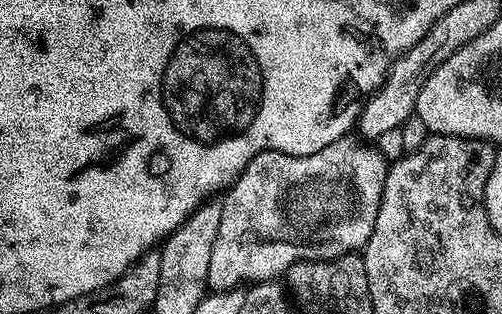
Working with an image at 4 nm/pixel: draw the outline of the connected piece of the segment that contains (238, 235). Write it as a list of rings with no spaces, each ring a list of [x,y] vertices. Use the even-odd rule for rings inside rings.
[[[345,136],[334,140],[334,144],[326,144],[318,152],[310,152],[310,156],[290,156],[280,150],[263,150],[258,156],[246,164],[246,168],[228,187],[223,195],[222,220],[218,224],[218,236],[214,236],[214,252],[210,252],[210,272],[208,273],[207,289],[212,292],[234,290],[245,284],[255,284],[276,280],[296,262],[329,262],[332,258],[341,258],[344,254],[355,254],[363,251],[364,245],[370,240],[370,232],[374,232],[374,220],[378,220],[378,208],[382,200],[382,192],[388,175],[389,160],[384,157],[375,145],[367,146],[359,137]]]

